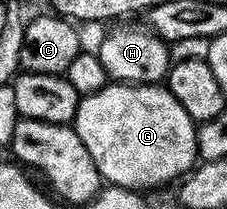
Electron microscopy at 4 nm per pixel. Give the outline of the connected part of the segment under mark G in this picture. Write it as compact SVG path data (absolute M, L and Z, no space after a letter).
M111 82L96 93L79 98L78 111L72 124L78 132L84 149L92 153L96 169L107 184L116 187L143 189L158 187L161 183L181 180L195 166L198 159L198 132L193 119L184 113L184 105L172 97L165 86L152 83Z

